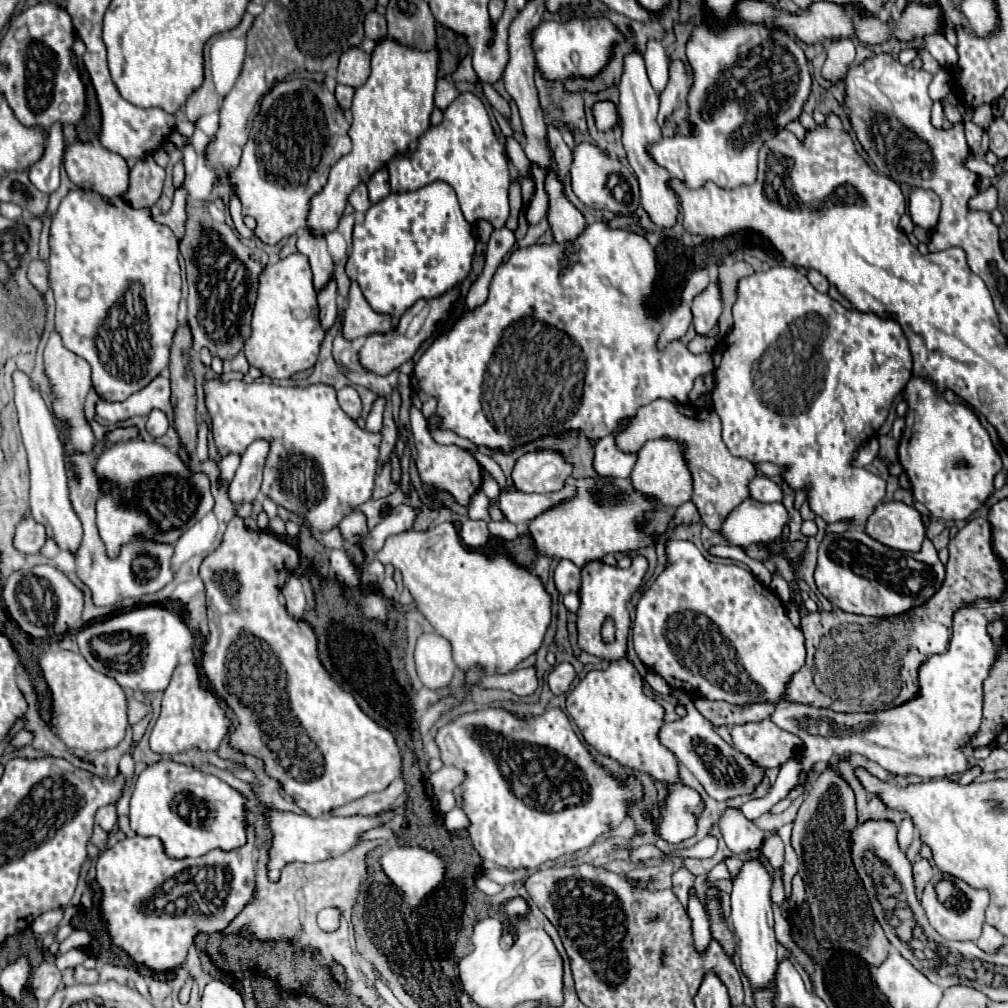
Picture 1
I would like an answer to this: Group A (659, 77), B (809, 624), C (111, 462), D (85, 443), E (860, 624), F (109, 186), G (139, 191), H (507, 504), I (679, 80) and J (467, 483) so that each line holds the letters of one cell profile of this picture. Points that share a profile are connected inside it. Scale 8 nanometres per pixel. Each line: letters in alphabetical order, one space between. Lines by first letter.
A
B E
C
D
F
G
H
I
J

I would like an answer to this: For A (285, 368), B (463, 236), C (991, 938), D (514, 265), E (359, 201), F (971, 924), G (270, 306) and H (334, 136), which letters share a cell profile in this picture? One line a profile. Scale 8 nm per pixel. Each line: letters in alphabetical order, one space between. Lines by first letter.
A G
B
C
D
E
F
H

